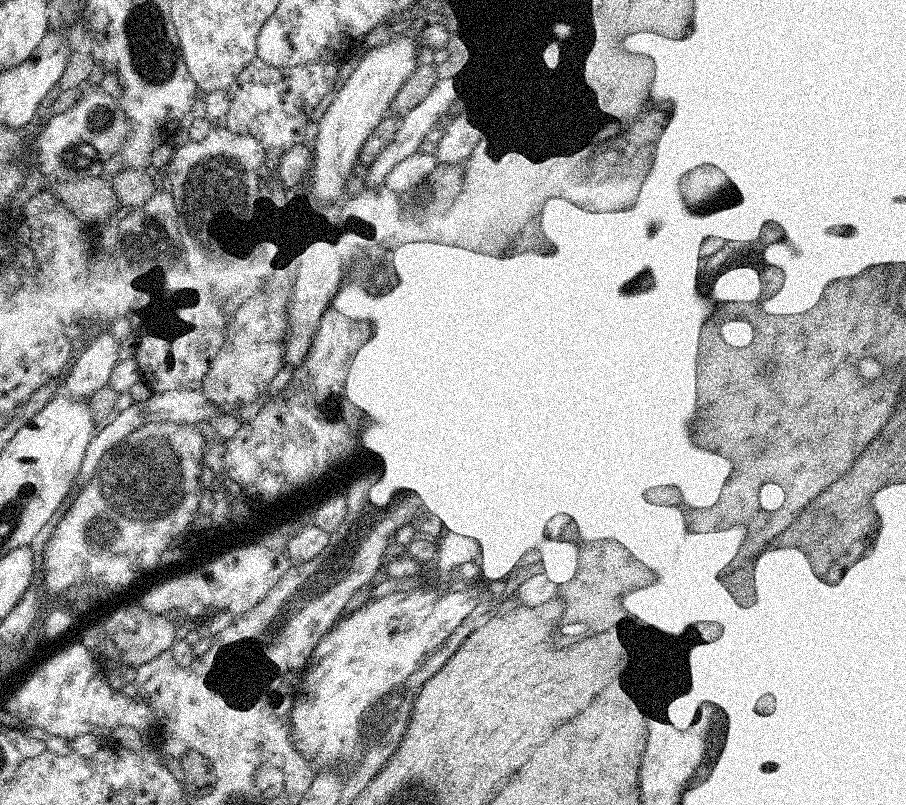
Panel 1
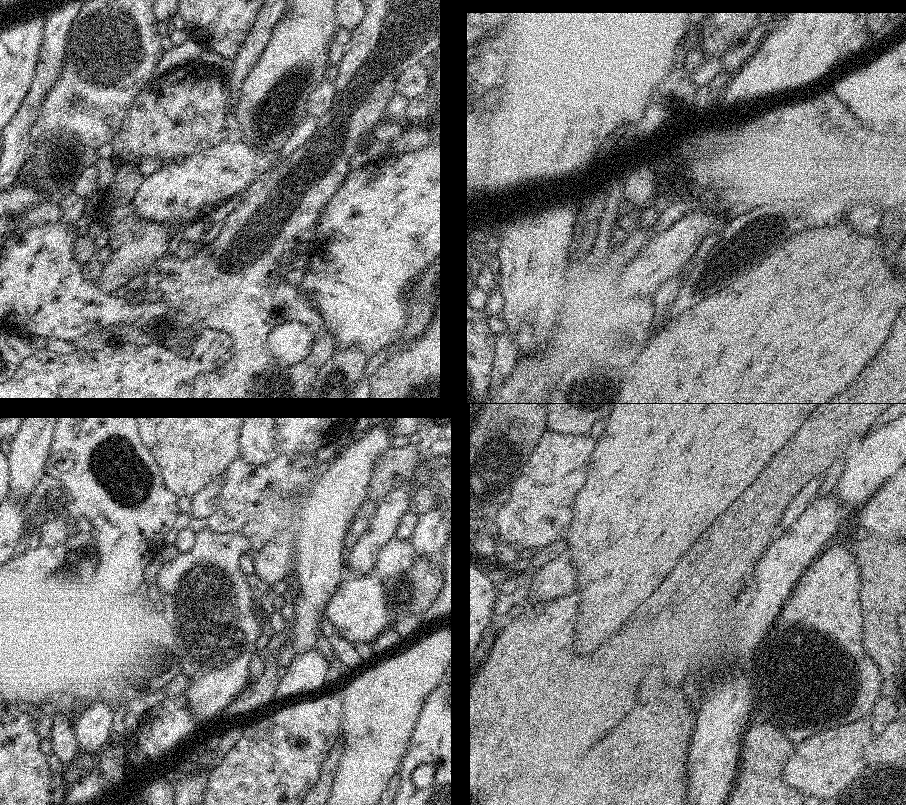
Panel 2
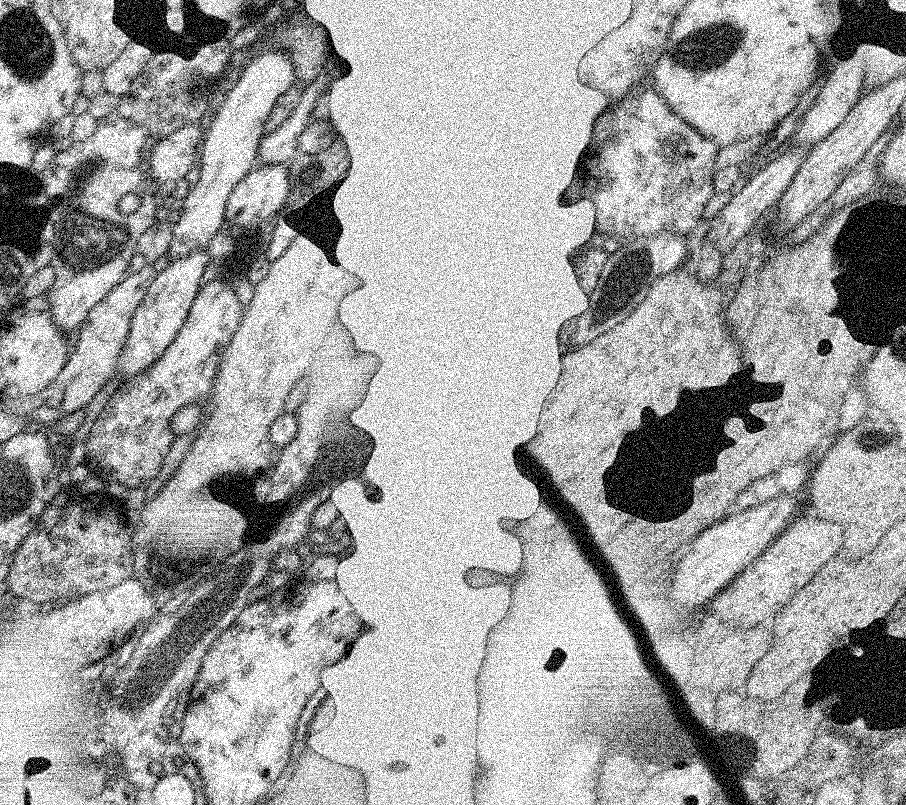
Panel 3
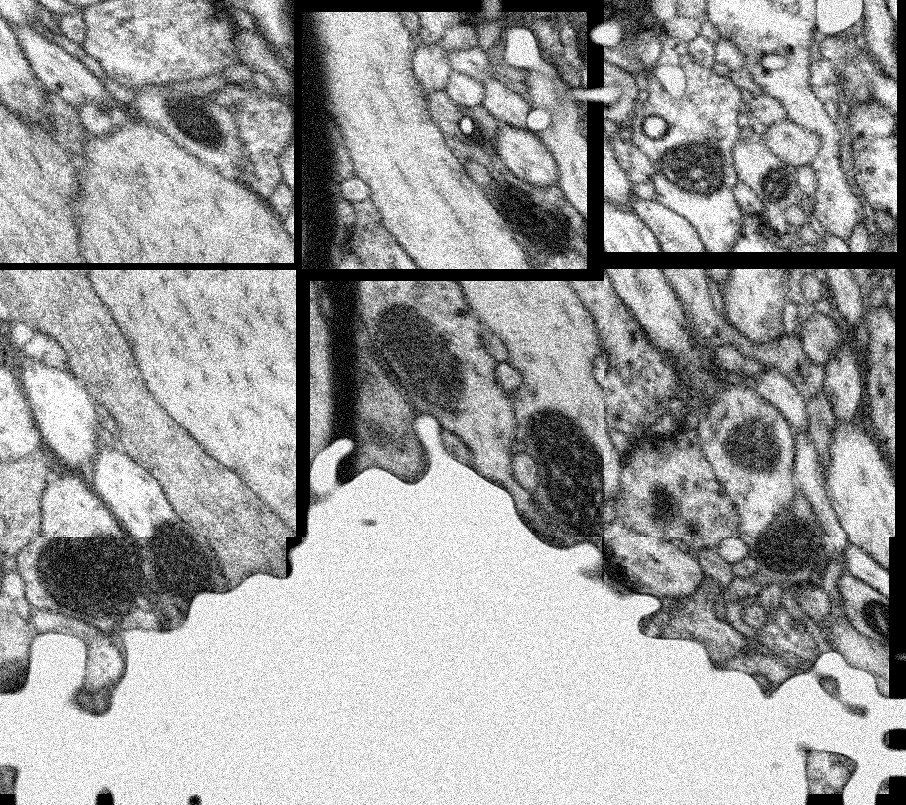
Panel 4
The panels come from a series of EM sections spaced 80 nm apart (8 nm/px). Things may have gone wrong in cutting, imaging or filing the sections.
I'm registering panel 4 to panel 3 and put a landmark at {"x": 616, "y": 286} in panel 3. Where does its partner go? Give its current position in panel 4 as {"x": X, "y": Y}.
{"x": 214, "y": 129}

